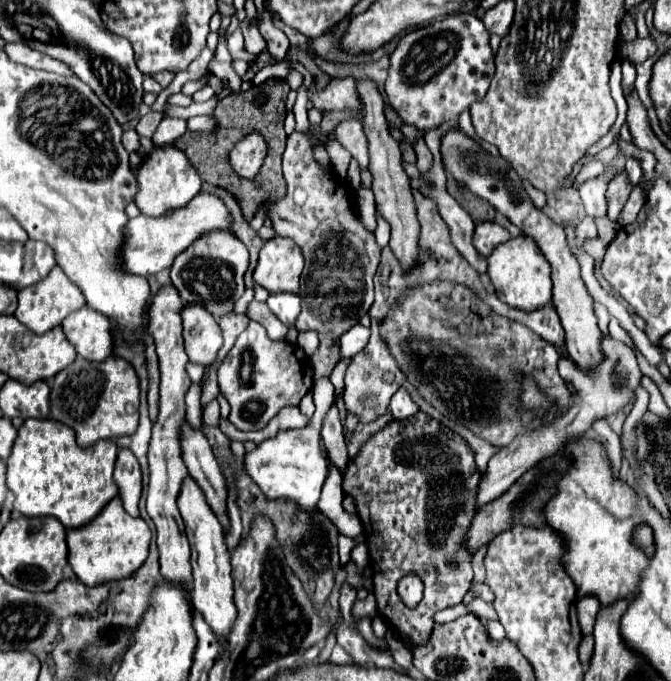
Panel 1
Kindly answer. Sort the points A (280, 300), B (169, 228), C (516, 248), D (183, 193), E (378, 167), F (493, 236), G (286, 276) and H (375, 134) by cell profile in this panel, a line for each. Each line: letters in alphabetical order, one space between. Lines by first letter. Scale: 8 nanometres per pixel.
A
B
C
D
E H
F
G

